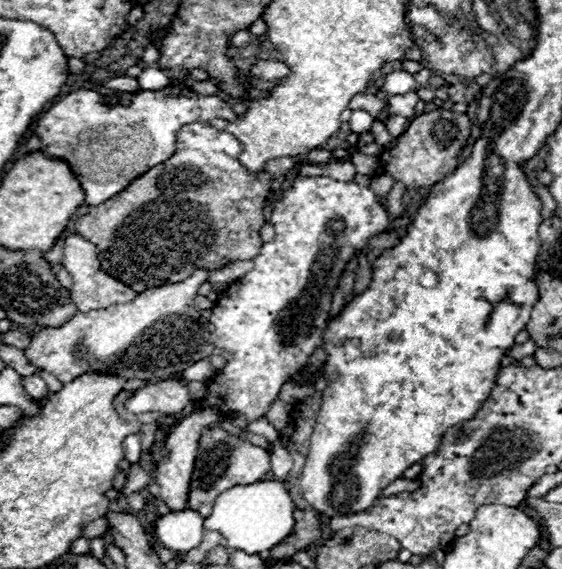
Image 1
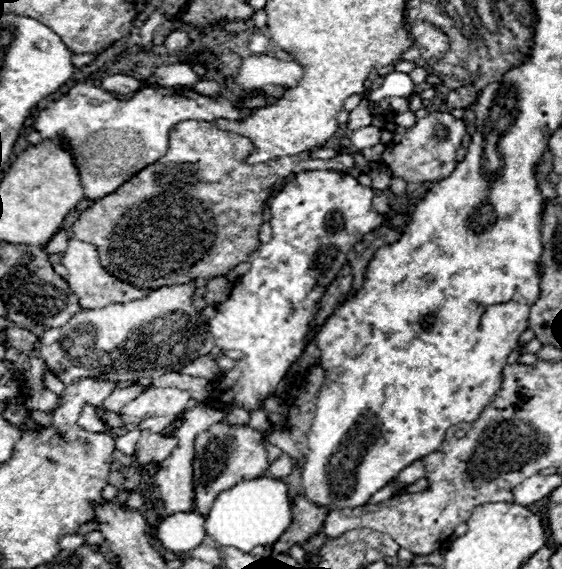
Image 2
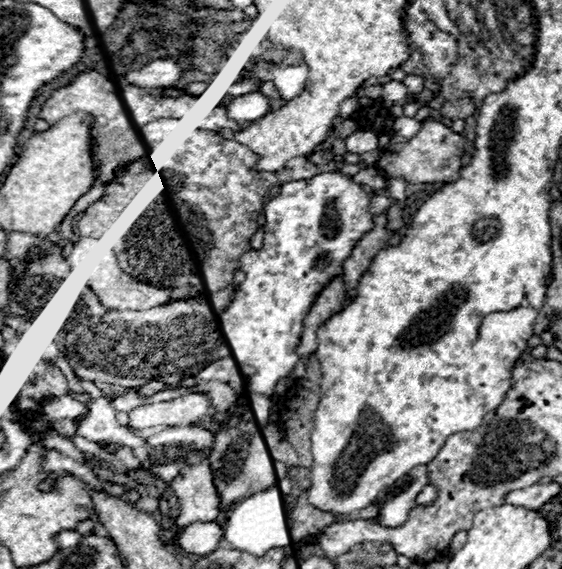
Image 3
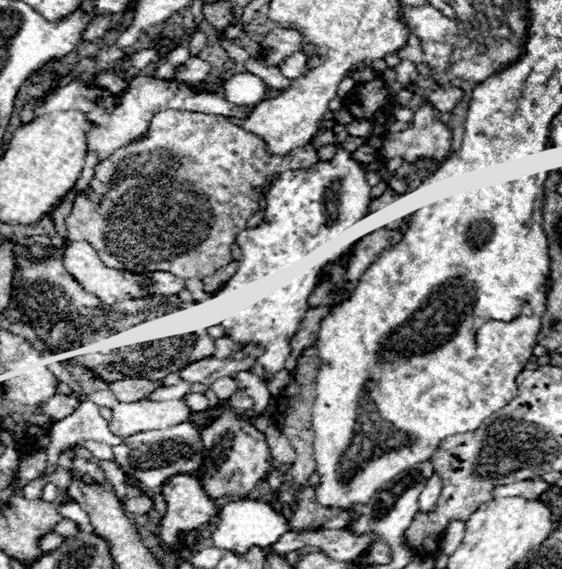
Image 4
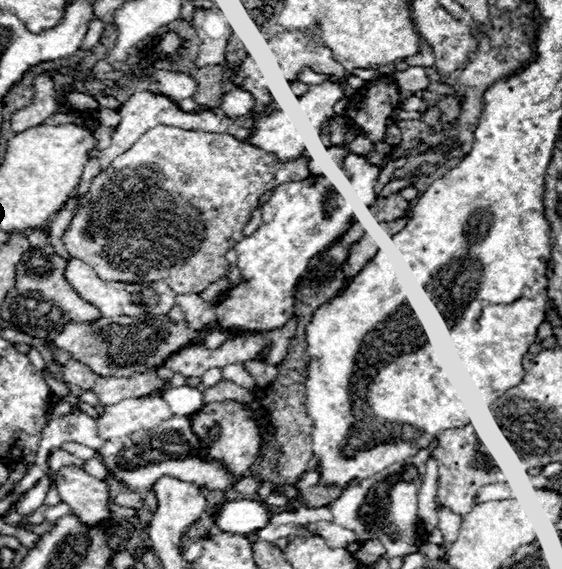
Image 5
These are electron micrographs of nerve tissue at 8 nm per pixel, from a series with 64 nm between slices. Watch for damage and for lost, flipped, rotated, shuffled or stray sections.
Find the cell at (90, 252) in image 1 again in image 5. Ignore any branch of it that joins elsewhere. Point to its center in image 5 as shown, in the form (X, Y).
(153, 299)

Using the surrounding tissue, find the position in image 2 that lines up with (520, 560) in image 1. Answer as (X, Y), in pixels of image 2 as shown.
(520, 560)

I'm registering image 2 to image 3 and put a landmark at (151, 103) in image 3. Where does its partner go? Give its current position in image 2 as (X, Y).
(169, 103)

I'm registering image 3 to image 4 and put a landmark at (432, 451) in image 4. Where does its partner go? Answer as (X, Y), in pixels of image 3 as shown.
(431, 451)

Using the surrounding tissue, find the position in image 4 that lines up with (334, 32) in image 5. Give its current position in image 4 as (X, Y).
(323, 25)

